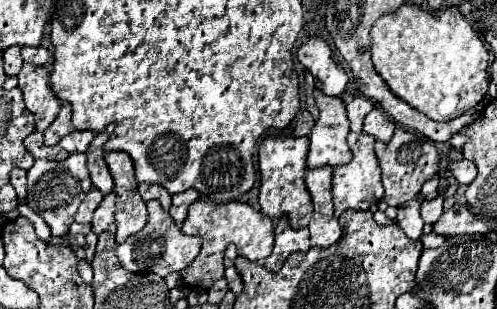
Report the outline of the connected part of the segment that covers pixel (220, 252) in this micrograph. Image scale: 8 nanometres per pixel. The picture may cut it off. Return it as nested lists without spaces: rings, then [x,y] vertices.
[[[194,201],[194,205],[190,205],[190,209],[188,209],[186,221],[182,223],[182,231],[186,235],[202,237],[202,249],[200,249],[198,257],[180,273],[182,281],[186,285],[202,287],[202,289],[208,289],[214,281],[218,281],[224,275],[224,251],[226,251],[228,243],[234,243],[238,247],[238,253],[252,261],[266,259],[274,245],[272,219],[262,215],[248,203],[240,203],[240,201],[230,201],[230,203]]]

